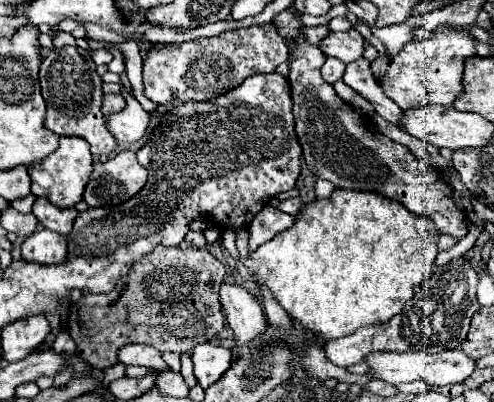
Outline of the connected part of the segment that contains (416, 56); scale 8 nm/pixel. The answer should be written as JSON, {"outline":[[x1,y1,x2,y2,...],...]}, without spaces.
{"outline":[[440,26,428,40,422,42,408,42,392,60,386,70,386,74,380,78,380,86,384,88,386,96,392,98,402,110,416,108,422,104,438,104,438,106,452,106,456,96,462,94,462,72,466,58,476,54,476,40,472,38,468,28,452,28,452,26]]}

